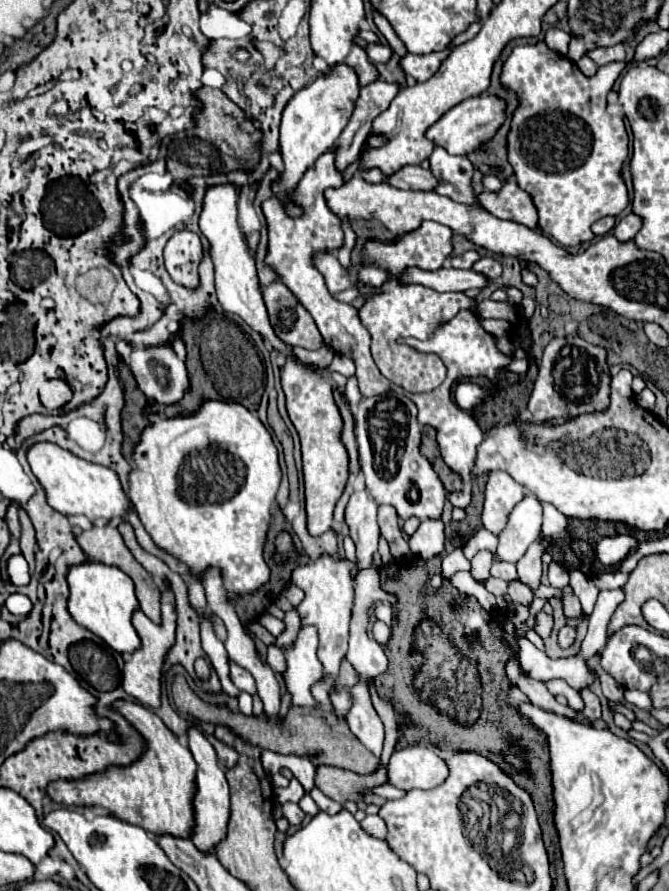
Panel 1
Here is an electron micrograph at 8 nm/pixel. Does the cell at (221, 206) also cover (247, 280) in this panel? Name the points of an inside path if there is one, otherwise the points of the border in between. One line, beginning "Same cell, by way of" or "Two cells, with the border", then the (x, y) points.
Same cell, by way of (232, 243)

